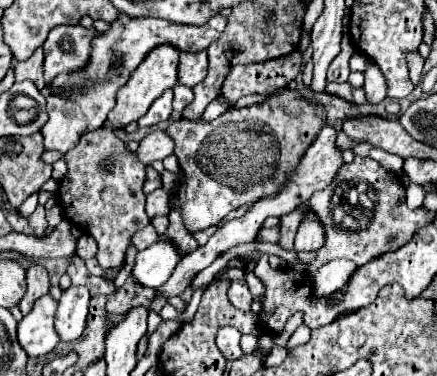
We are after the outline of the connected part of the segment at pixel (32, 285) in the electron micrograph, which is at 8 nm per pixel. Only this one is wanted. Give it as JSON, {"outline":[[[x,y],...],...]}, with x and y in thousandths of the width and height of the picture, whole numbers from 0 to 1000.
{"outline":[[[76,702],[62,713],[62,777],[53,798],[43,803],[43,819],[53,835],[62,835],[76,814],[76,803],[112,777],[112,729],[94,702]]]}

